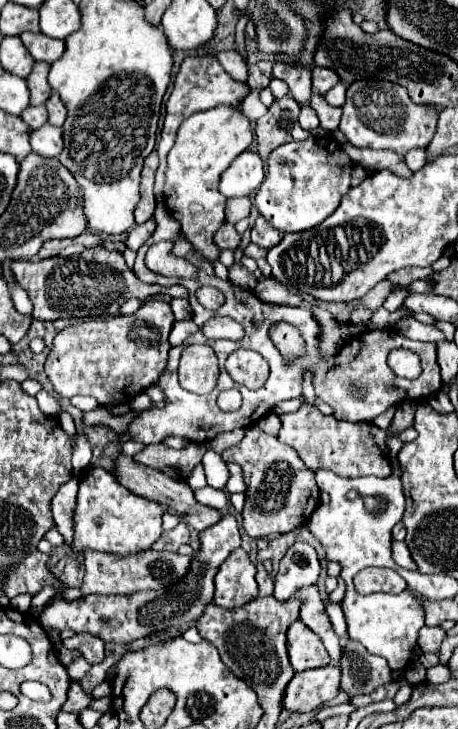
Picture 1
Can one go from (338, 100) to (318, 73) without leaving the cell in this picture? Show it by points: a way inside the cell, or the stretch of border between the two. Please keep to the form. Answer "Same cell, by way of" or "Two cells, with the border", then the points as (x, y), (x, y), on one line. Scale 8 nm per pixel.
Two cells, with the border (324, 97), (339, 81)

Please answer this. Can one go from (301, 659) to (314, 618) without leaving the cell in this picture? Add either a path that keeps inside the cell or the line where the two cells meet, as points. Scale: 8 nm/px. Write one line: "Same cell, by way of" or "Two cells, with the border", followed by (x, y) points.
Two cells, with the border (299, 619), (322, 639), (330, 655), (331, 663)

